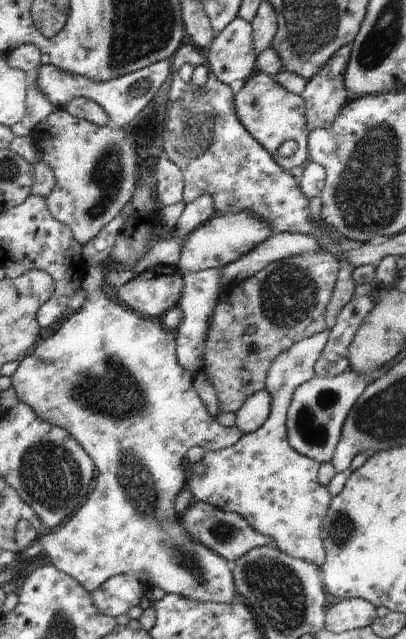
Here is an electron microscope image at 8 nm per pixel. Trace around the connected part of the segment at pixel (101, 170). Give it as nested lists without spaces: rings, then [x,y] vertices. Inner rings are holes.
[[[54,109],[53,114],[41,121],[35,130],[44,130],[45,135],[37,141],[39,157],[55,173],[55,187],[46,198],[47,210],[53,219],[71,231],[75,241],[85,246],[91,239],[97,237],[109,222],[120,215],[121,209],[135,194],[140,159],[134,150],[133,141],[128,139],[122,129],[115,131],[109,126],[97,126],[62,109]]]

